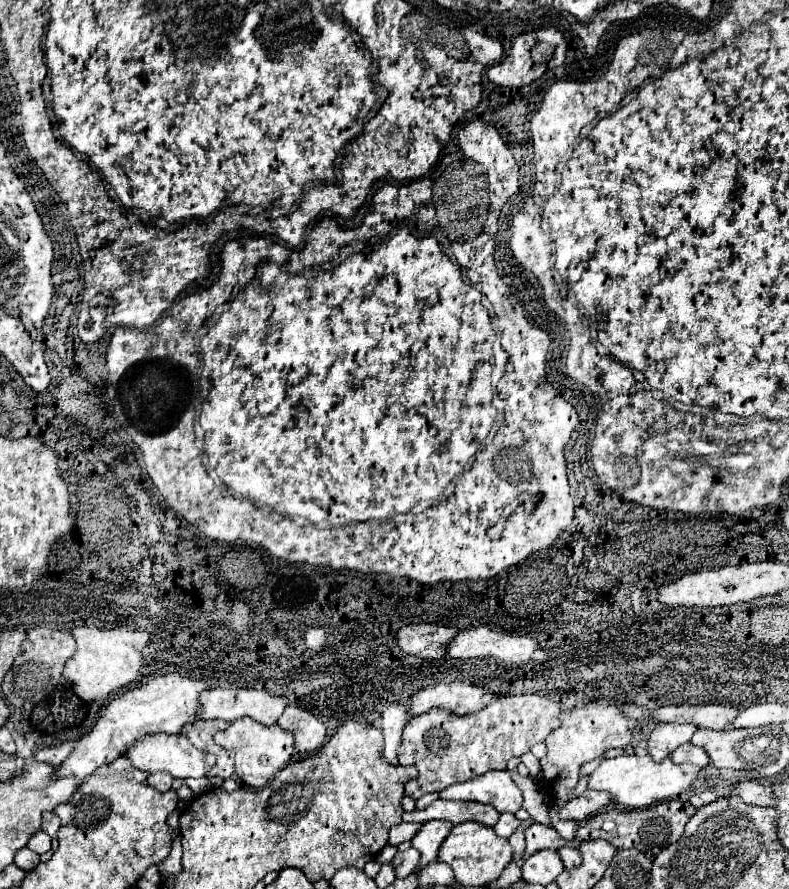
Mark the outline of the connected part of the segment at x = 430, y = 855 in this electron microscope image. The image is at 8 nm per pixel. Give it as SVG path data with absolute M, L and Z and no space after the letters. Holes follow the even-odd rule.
M427 822L413 836L411 844L413 848L417 848L420 852L419 864L421 868L437 858L443 836L449 834L451 826L453 826L451 822ZM435 834L437 834L437 838L435 838Z

